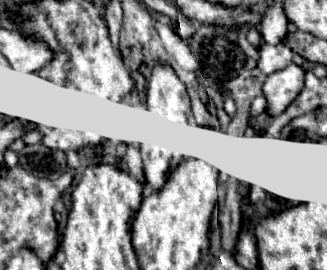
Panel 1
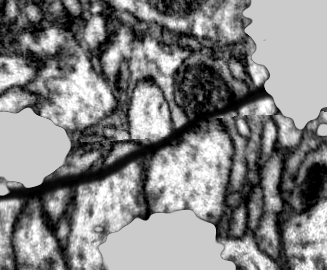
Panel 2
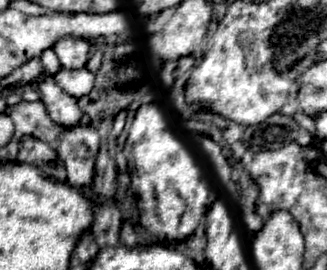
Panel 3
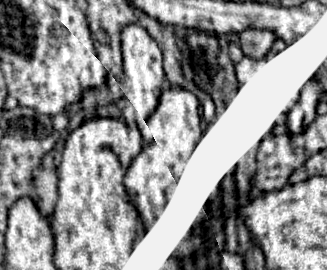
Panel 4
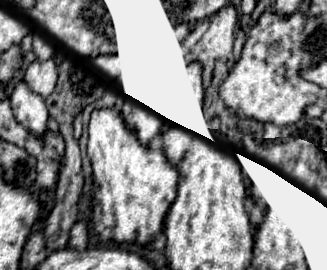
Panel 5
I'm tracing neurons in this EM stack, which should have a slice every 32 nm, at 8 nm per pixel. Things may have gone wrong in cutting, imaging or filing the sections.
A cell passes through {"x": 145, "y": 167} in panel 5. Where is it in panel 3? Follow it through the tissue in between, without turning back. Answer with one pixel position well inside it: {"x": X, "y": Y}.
{"x": 177, "y": 179}

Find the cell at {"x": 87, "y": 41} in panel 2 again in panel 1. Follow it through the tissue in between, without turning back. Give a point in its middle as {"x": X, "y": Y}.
{"x": 113, "y": 16}

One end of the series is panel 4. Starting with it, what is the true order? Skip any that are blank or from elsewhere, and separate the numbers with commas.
4, 3, 5, 1, 2

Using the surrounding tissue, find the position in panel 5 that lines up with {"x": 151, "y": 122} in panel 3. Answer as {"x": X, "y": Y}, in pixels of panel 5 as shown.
{"x": 102, "y": 124}

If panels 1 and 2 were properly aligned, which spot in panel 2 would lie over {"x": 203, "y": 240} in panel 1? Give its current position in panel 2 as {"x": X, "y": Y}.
{"x": 221, "y": 193}

